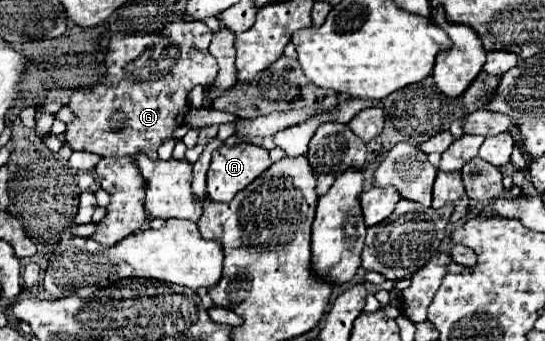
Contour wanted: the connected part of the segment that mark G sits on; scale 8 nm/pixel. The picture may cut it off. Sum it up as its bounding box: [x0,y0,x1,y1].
[65,21,215,161]

